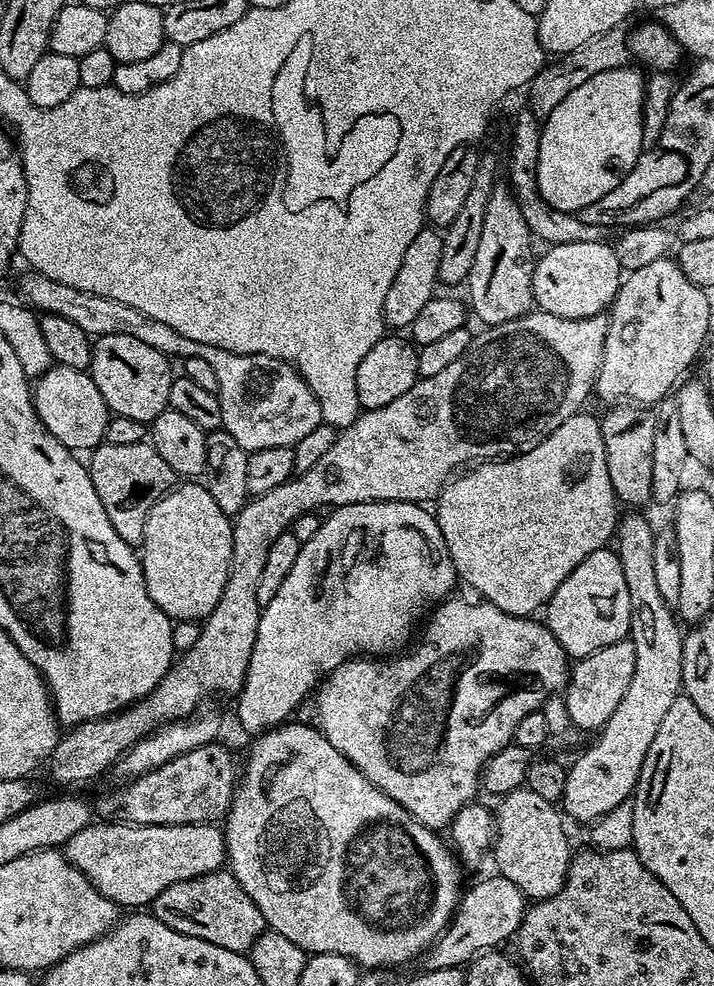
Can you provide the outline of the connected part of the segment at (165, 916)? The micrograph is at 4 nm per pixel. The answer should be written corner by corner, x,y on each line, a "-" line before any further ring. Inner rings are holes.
228,870
202,874
198,878
179,880
174,882
174,886
166,886
166,890
162,890
162,894
152,900
150,911
158,918
158,922
166,922
166,926
170,926
170,930
178,930
178,934
190,934
190,938
202,938
202,942
214,942
214,946
222,946
235,952
247,953
266,930
262,910
254,906
250,894
242,890
240,883

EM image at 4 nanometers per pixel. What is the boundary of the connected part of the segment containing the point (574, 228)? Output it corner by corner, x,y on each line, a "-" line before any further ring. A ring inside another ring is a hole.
521,109
513,119
510,132
510,150
508,160
506,156
506,172
510,174
508,178
509,187
513,190
513,196
519,204
522,218
525,219
527,228
537,241
546,242
545,245
562,245
570,242
590,242
605,241
610,230
606,227
591,226
590,223
582,222
577,215
554,211
550,205
542,199
540,191
537,189
537,166
538,166
538,146
541,145
541,123
539,117
533,115
531,109
-
522,120
530,120
534,126
520,126

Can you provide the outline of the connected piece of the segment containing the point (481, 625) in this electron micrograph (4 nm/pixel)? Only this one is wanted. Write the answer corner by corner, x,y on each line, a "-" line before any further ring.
449,598
436,605
423,625
425,628
420,636
420,644
413,643
403,654
396,654
391,658
345,660
343,664
339,664
336,669
325,675
314,696
320,715
318,727
330,742
330,746
334,746
334,750
341,752
371,784
378,786
378,790
394,798
398,806
402,806
414,819
422,822
422,826
433,830
447,829
452,819
458,814
458,810
462,810
477,799
476,792
481,791
480,773
483,772
488,759
498,754
498,750
502,750
507,744
513,743
512,735
514,730
518,730
518,722
522,722
526,714
541,711
545,707
543,704
547,702
548,696
554,695
556,691
557,695
567,685
570,675
570,658
562,650
558,638
554,638
547,623
540,621
539,624
536,618
506,614
498,610
498,606
487,602
471,604
468,600
456,599

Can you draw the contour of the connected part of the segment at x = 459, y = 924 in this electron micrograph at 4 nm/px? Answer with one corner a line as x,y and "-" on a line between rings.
499,874
480,880
472,889
465,891
460,900
456,914
449,922
441,936
436,937
436,943
428,949
423,957
425,969
455,968
467,965
477,956
499,949
513,939
520,931
520,923
526,911
526,897
510,878

